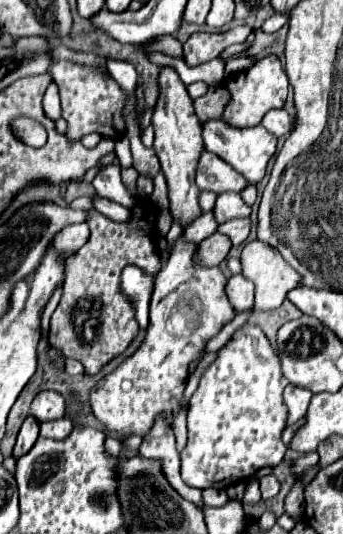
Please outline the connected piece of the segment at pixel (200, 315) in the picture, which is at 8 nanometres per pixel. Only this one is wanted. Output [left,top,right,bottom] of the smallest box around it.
[91,235,235,437]

